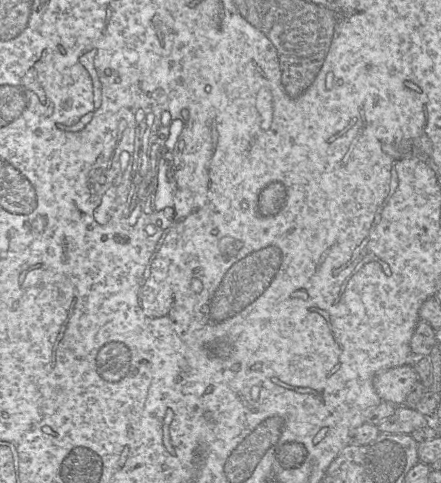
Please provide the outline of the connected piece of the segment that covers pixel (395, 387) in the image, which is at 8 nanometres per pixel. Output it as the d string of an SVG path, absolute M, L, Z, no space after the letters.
M404 364L378 373L373 384L382 401L401 406L417 381L418 374L414 366Z

